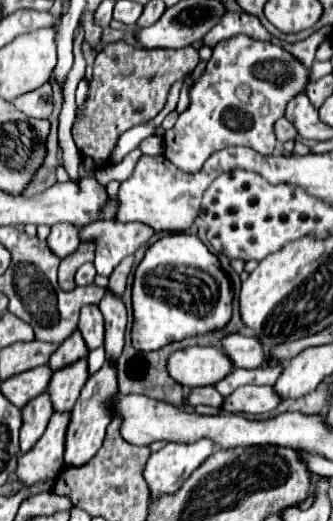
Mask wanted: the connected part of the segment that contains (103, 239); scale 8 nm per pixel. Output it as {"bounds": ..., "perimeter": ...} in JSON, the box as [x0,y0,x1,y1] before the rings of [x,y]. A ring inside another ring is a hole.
{"bounds":[80,220,156,276],"perimeter":[[[102,220],[80,228],[80,240],[92,242],[96,246],[94,266],[102,276],[110,276],[122,258],[134,254],[154,234],[156,232],[148,228],[148,224],[122,224],[116,220]]]}

